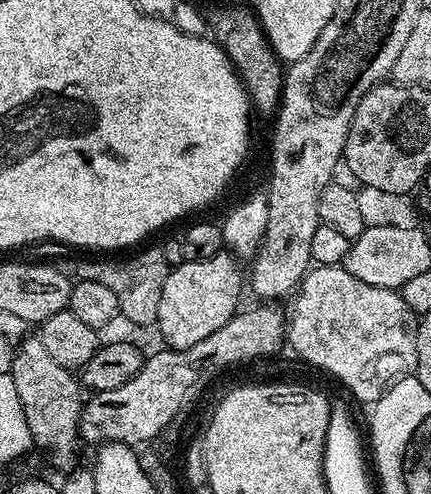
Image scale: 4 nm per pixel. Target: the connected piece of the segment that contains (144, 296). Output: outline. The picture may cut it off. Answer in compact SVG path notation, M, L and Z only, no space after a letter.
M154 247L122 261L77 261L71 273L77 281L94 281L109 288L119 299L120 316L131 324L152 326L159 315L159 299L163 299L163 283L167 283L170 268L161 248Z

